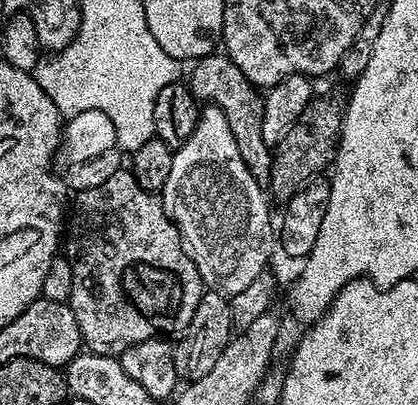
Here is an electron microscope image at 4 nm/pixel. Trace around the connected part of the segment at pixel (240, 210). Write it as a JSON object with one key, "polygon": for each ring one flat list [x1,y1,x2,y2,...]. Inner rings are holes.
{"polygon":[[207,104,200,109,193,136,173,153,173,168,169,171,169,180,165,180,161,197,165,212,178,228,183,245,203,277,204,287,228,296,245,292,245,288,268,269,267,261,277,250,277,230,273,222,271,226,271,210,267,207,269,198,242,160,237,140,233,140,233,132,229,132,229,120,225,120,225,112,221,112,219,106]]}

